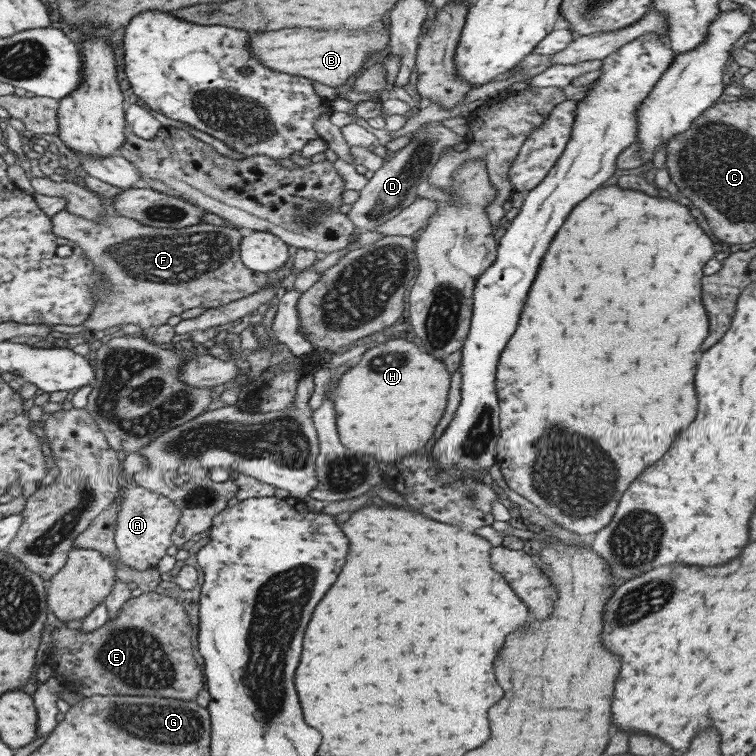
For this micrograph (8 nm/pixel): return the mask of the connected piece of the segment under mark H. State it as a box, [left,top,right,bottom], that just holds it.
[324,338,449,463]

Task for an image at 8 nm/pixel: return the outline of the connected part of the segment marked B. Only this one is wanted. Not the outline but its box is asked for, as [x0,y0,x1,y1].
[249,21,388,88]

